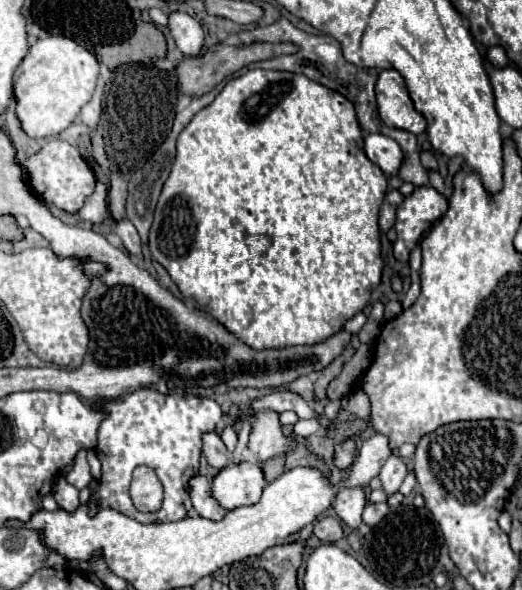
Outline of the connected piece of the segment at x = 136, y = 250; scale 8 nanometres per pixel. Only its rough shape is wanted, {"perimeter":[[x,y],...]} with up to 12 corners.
{"perimeter":[[128,219],[116,223],[124,247],[134,259],[142,261],[138,231]]}

